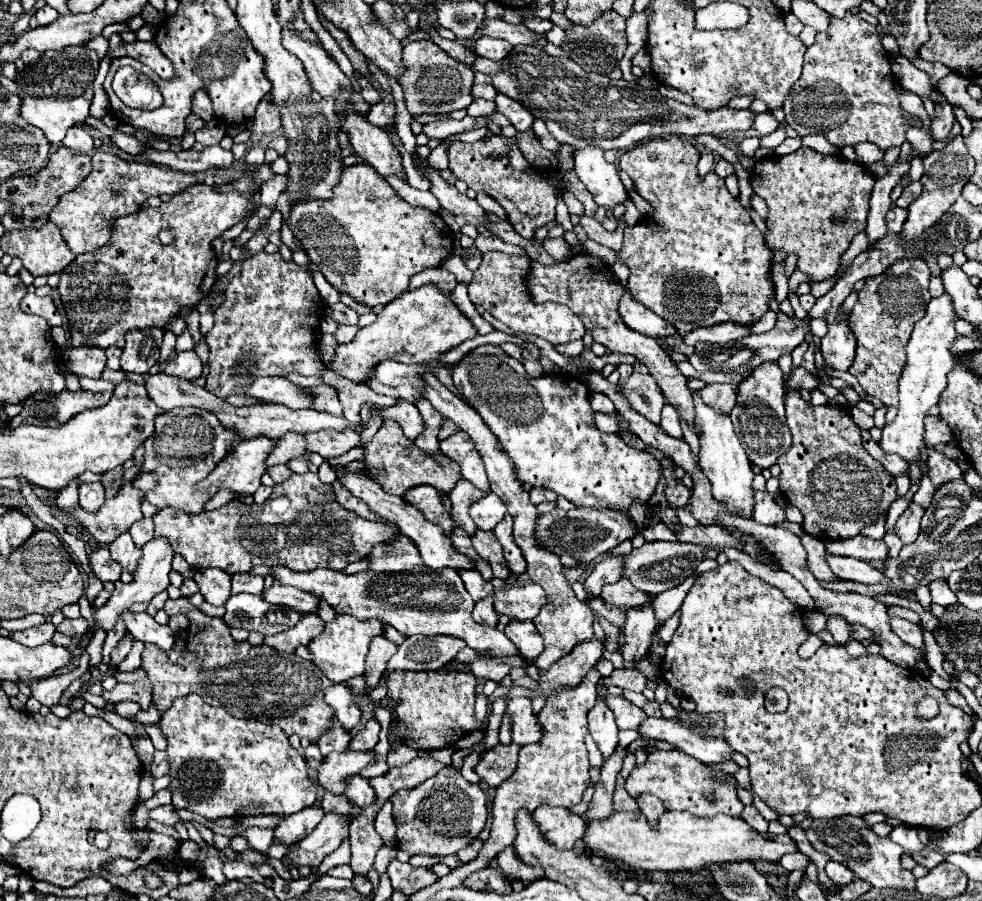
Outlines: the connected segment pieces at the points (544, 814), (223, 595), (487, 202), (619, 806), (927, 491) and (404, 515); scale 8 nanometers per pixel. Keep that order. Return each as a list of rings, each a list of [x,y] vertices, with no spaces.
[[[543,806],[533,812],[533,818],[543,838],[551,842],[557,850],[569,850],[575,846],[577,840],[583,838],[585,820],[571,810]]]
[[[199,568],[193,578],[203,598],[213,606],[223,606],[231,596],[231,576],[219,568]]]
[[[485,192],[477,194],[477,202],[479,202],[479,206],[481,206],[485,212],[493,212],[495,216],[505,218],[505,210],[503,207],[495,200],[491,200],[491,196],[487,196]]]
[[[617,778],[617,788],[615,788],[615,796],[613,796],[613,810],[617,812],[629,812],[629,810],[637,810],[637,802],[627,794],[625,786],[623,786],[623,778]]]
[[[923,476],[923,478],[921,478],[921,486],[919,486],[917,494],[913,496],[913,502],[927,510],[927,508],[929,508],[929,504],[931,504],[931,500],[933,500],[933,494],[935,494],[935,488],[933,488],[931,480],[929,480],[927,476]]]
[[[353,472],[353,474],[347,474],[343,478],[343,484],[347,484],[347,488],[351,488],[351,492],[355,492],[355,496],[359,496],[369,508],[375,508],[375,512],[379,512],[385,520],[393,522],[399,526],[399,530],[403,530],[419,548],[421,552],[421,558],[423,562],[431,568],[431,570],[439,570],[439,568],[453,568],[457,572],[461,570],[475,570],[475,560],[457,552],[451,544],[451,538],[449,534],[443,532],[443,528],[439,528],[437,524],[431,524],[423,518],[423,514],[419,512],[419,508],[415,508],[413,504],[409,504],[405,498],[401,496],[391,496],[387,492],[381,492],[381,488],[373,482],[373,480],[367,480],[367,476],[363,476],[361,472]]]

